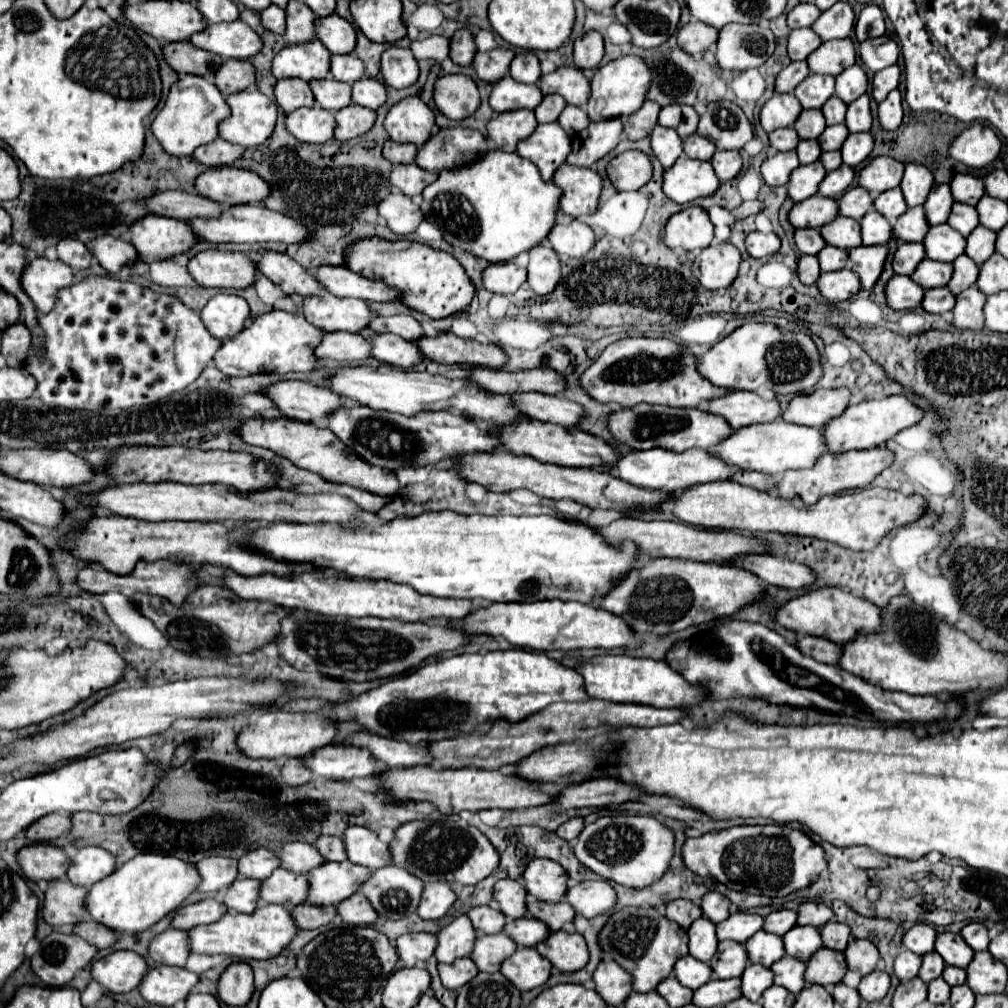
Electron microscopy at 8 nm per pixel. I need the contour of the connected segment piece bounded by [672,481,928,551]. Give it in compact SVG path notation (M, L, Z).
M716 481L708 485L696 485L696 489L688 489L688 493L680 493L680 501L672 505L672 513L692 525L700 527L716 527L716 529L732 529L732 531L750 531L750 533L792 533L792 535L808 535L824 541L838 543L852 551L872 551L878 547L884 535L892 529L910 525L924 517L926 513L926 497L922 495L904 495L894 489L866 487L854 495L832 495L822 497L812 505L806 505L800 497L784 499L780 495L772 495L768 491L756 491L752 487L744 487L734 481Z

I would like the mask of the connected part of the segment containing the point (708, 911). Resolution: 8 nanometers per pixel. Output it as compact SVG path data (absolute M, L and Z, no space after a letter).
M718 891L706 893L702 903L700 903L700 907L702 907L704 915L714 923L720 923L730 915L730 901L728 901L728 897L724 897Z

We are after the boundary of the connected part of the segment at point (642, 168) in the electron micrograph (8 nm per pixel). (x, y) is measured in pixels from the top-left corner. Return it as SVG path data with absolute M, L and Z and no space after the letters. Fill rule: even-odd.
M624 151L608 163L606 171L618 191L636 191L652 179L652 163L642 151Z

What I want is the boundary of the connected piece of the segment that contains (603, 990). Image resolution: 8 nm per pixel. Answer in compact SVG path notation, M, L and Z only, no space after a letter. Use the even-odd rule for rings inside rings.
M608 955L594 971L594 983L596 991L608 1005L622 1005L632 993L632 975Z

